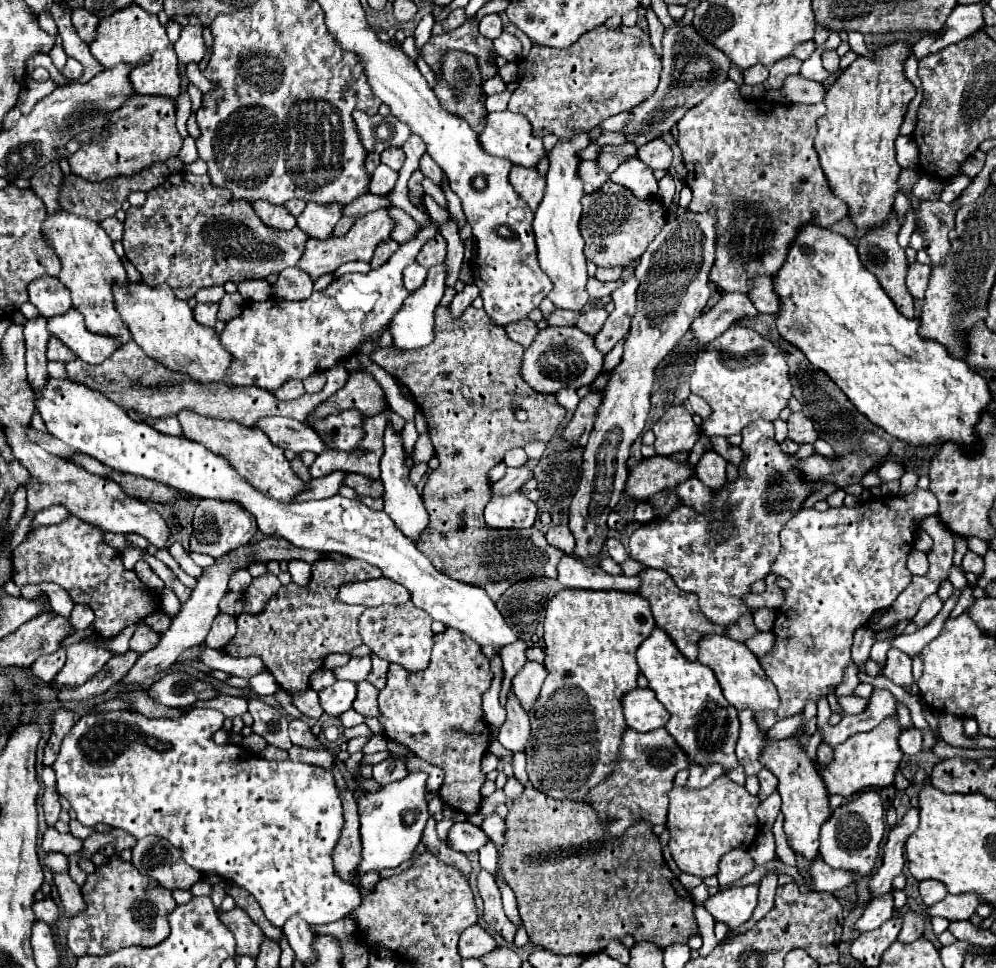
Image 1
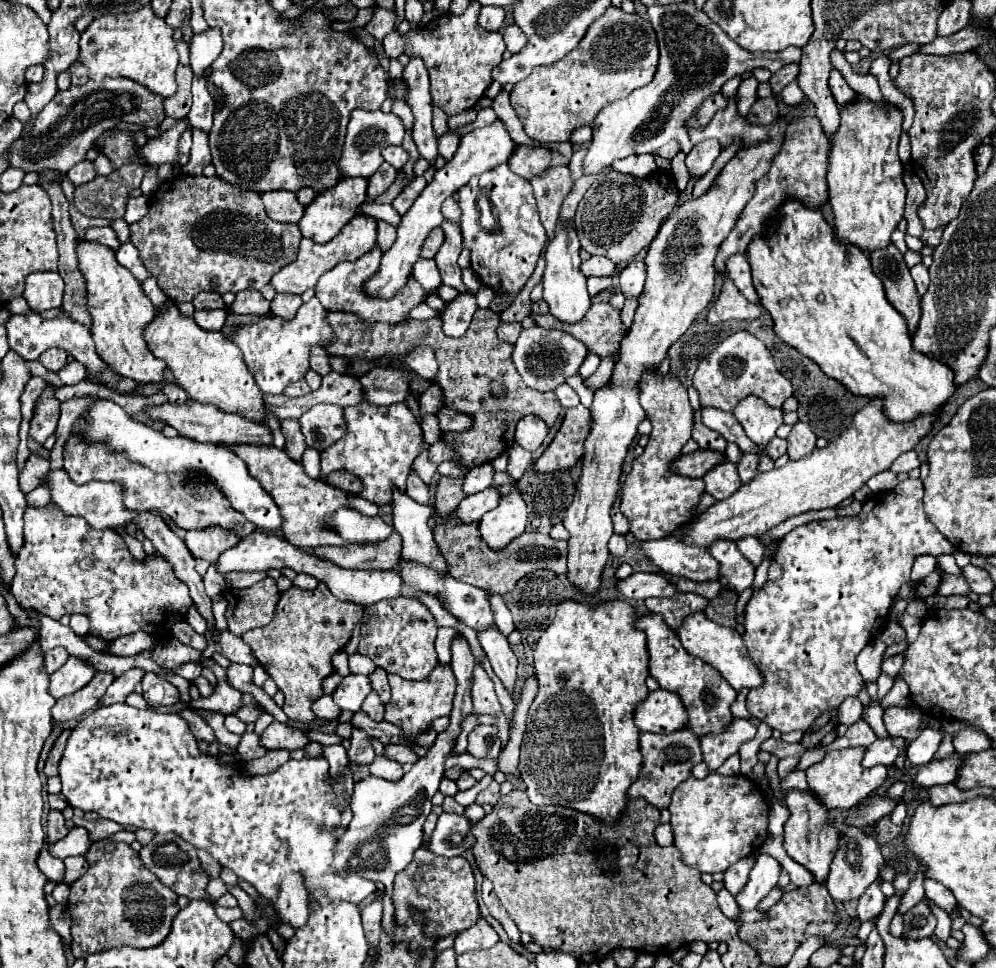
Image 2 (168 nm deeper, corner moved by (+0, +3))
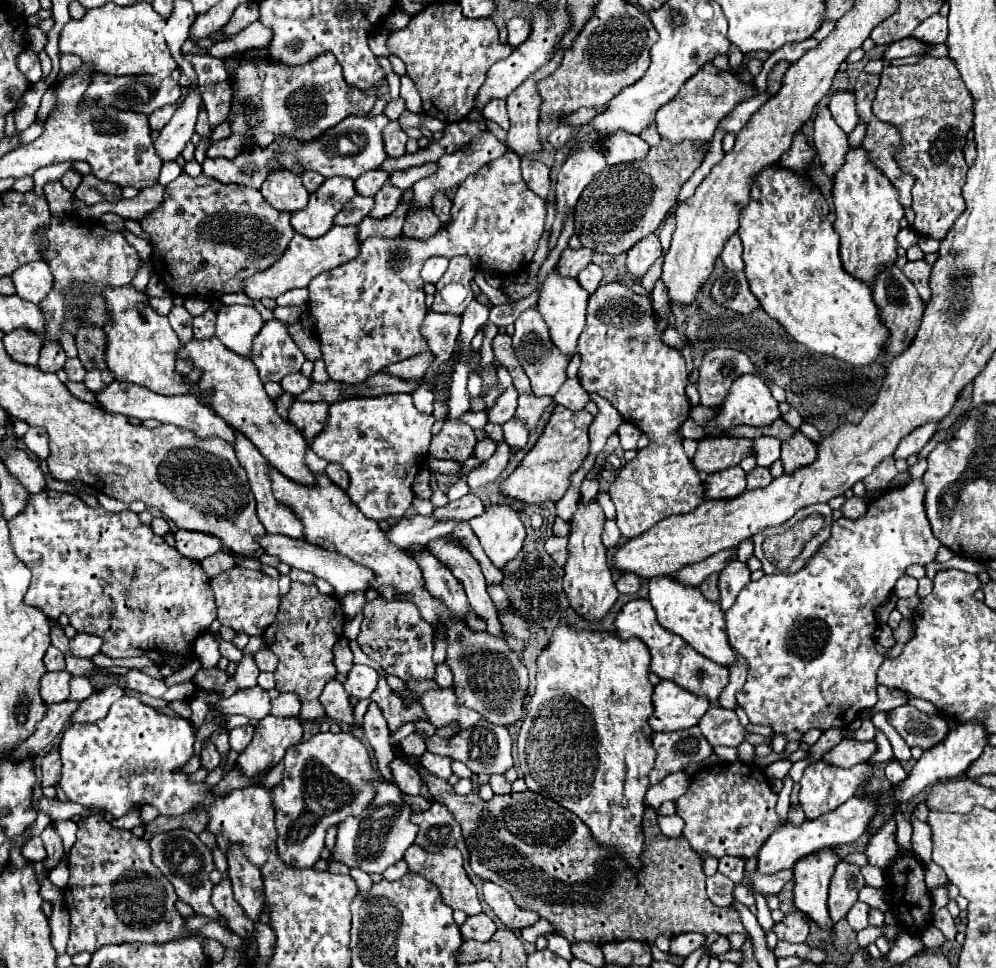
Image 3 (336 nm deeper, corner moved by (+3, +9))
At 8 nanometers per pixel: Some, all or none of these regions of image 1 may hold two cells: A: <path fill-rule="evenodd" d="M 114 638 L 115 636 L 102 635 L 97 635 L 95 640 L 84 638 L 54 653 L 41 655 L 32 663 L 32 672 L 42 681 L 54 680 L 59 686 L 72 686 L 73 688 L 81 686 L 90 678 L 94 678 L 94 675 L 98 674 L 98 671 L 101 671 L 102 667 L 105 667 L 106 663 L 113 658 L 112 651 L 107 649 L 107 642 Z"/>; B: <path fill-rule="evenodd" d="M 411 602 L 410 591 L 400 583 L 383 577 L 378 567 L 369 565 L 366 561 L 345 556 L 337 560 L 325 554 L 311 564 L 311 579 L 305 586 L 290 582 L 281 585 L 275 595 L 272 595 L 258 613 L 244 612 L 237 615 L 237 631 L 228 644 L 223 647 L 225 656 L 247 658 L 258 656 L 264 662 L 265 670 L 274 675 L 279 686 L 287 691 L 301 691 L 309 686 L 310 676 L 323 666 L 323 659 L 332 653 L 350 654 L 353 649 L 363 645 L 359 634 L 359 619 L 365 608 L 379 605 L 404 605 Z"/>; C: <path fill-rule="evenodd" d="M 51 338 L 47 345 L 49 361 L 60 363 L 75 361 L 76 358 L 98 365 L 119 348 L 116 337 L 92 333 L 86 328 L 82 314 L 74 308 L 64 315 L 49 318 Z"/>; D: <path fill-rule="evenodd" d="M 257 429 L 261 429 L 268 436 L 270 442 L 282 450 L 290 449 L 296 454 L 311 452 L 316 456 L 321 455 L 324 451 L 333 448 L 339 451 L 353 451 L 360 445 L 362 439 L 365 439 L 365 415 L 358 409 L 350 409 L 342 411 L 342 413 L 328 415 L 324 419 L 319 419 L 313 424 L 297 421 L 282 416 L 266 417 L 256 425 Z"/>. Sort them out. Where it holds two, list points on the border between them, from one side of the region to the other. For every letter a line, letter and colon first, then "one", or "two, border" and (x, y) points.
A: two, border (64, 647), (65, 662), (54, 679)
B: two, border (382, 576), (346, 582), (338, 590), (338, 597), (342, 601), (359, 603), (364, 608)
C: two, border (51, 336), (57, 336), (78, 357)
D: two, border (311, 424), (318, 435), (330, 447)

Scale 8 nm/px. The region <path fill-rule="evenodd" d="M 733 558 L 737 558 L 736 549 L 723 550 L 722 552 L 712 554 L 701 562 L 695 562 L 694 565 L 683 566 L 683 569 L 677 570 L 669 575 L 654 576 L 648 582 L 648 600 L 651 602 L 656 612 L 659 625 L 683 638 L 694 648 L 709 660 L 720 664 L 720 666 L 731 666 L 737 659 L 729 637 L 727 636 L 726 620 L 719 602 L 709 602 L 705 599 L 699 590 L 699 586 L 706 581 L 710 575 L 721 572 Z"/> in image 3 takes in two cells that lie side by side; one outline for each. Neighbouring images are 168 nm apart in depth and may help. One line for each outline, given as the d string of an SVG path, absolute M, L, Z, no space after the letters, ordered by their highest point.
M736 549L723 550L722 552L712 554L701 562L695 562L694 565L683 566L683 569L669 574L671 578L680 582L683 586L699 589L701 583L706 581L710 575L721 572L733 558L737 558Z
M668 575L654 576L648 582L648 600L656 612L659 625L683 638L709 660L720 666L731 666L737 659L729 637L727 636L726 620L719 602L709 602L697 588L683 586Z

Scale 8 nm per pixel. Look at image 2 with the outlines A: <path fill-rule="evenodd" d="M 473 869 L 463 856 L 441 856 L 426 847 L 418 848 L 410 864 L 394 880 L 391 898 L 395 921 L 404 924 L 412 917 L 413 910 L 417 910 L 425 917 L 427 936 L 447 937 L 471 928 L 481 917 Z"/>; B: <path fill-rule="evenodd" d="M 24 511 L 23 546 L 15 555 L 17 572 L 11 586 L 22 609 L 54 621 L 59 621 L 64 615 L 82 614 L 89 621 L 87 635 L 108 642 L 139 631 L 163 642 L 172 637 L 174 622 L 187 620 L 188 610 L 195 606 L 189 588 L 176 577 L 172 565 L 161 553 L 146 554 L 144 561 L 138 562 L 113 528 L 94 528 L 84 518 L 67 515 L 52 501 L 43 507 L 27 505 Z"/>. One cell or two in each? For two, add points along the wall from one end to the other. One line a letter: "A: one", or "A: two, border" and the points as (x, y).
A: one
B: one

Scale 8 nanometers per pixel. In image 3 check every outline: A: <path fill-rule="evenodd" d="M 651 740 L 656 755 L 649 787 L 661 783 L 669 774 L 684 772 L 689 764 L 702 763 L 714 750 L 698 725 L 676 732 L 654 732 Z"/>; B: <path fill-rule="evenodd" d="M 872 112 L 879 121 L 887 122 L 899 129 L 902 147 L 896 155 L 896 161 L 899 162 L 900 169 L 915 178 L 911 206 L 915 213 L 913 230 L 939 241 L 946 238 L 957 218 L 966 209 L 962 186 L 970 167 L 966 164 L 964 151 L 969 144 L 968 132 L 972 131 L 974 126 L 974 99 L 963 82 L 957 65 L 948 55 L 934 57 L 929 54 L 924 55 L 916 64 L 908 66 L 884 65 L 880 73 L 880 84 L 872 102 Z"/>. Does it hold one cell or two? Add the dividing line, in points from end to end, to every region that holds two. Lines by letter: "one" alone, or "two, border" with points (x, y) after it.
A: one
B: one

